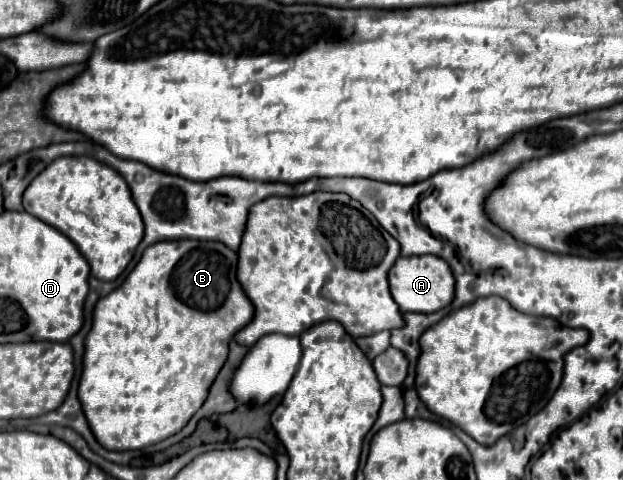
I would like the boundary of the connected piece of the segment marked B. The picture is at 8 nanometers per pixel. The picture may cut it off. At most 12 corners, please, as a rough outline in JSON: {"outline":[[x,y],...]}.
{"outline":[[158,241],[94,307],[110,451],[176,435],[254,317],[238,253]]}

